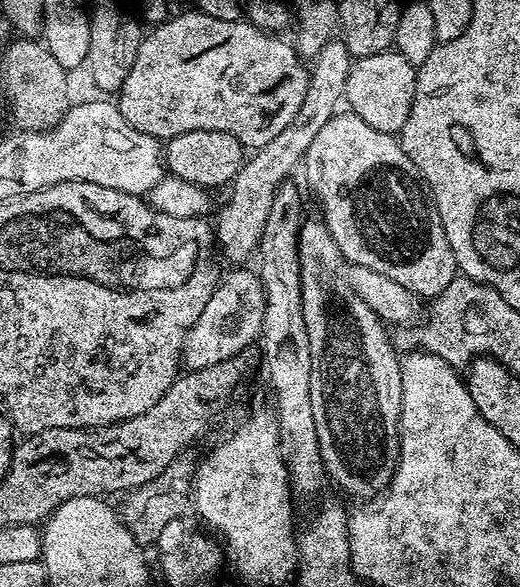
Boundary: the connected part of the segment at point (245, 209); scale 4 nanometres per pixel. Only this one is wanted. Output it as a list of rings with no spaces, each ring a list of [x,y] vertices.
[[[341,38],[331,39],[324,49],[312,60],[309,68],[310,85],[308,93],[304,95],[304,105],[300,105],[300,113],[295,117],[294,122],[280,133],[280,137],[272,137],[268,145],[257,148],[254,155],[243,162],[238,171],[238,176],[233,183],[229,184],[228,192],[230,196],[226,199],[226,204],[217,212],[218,227],[216,223],[216,243],[222,246],[222,255],[226,259],[231,259],[232,264],[245,264],[245,259],[250,254],[259,250],[262,242],[264,227],[268,221],[268,209],[272,209],[272,197],[280,184],[287,182],[291,178],[290,173],[294,166],[301,164],[306,157],[308,145],[312,145],[312,137],[328,125],[328,121],[339,110],[346,93],[346,82],[352,56],[350,50]]]

